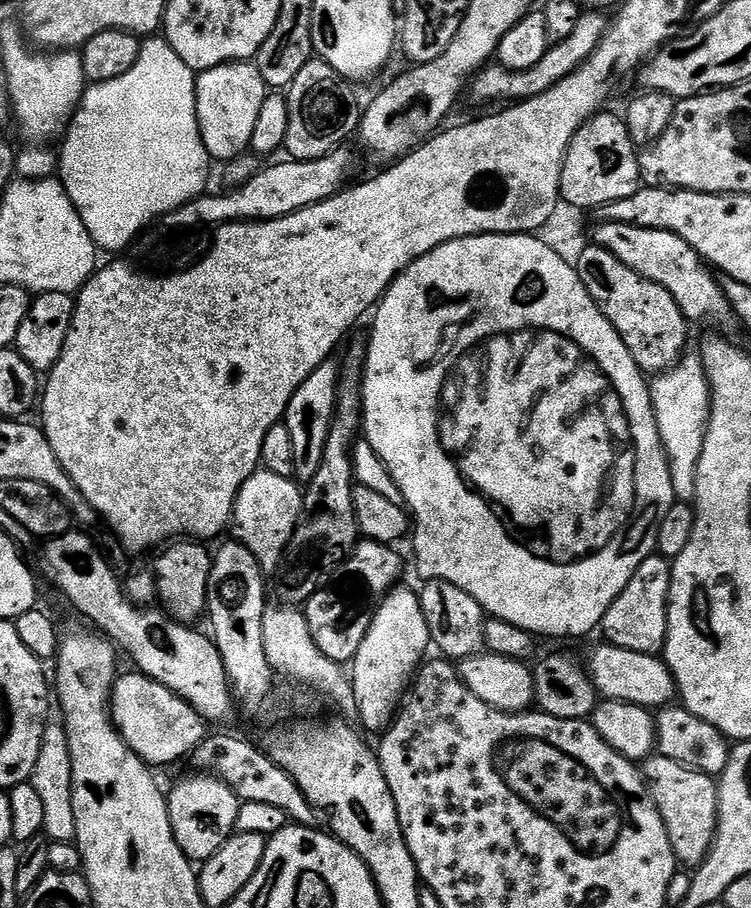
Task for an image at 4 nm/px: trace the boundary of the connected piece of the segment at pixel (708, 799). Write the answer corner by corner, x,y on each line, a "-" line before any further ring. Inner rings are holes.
653,754
643,761
642,779
652,803
656,805
656,813
668,832
668,841
672,844
672,853
676,855
677,861
681,865
699,866
716,832
717,781
704,772
686,768
659,754

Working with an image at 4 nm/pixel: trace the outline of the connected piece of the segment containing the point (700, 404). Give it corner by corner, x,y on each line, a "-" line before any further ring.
699,359
684,363
677,363
675,368
653,375
650,380
652,417
656,420
660,445
668,457
668,467
672,470
672,486
680,498
691,497
696,491
696,467
710,411
710,389
703,363

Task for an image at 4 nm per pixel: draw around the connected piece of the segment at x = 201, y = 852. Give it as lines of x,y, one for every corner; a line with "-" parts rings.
192,774
196,776
188,776
185,780
180,780
172,788
172,793
167,793
168,801
168,817
170,818
170,826
174,838
178,842
178,846
192,862
203,862
212,857
225,840
230,835
230,829
235,825
238,818
238,810
242,801
232,793
232,788
228,784
216,779
211,774

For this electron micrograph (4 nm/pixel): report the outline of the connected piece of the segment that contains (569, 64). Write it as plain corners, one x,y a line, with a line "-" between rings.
588,10
581,14
571,34
564,40
555,41
545,52
544,57
534,62
534,66
530,66
530,70
511,72
508,68
501,68
499,63
489,63
476,72
471,81
473,94
480,100
508,100
504,102
519,102
541,96
588,61
588,55
596,49
598,42
604,37
606,20
600,16
603,15
596,10

